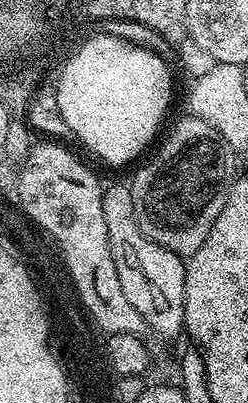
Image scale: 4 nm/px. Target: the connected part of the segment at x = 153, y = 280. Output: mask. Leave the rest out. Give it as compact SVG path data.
M124 182L114 183L107 186L102 193L104 201L104 221L108 225L108 237L110 238L110 248L112 249L112 261L116 261L116 277L120 277L120 289L124 289L124 297L140 313L143 324L150 327L158 335L163 335L166 339L174 339L184 331L184 281L186 280L186 263L183 256L172 253L156 241L149 239L140 229L136 221L136 213L132 205L129 186Z

